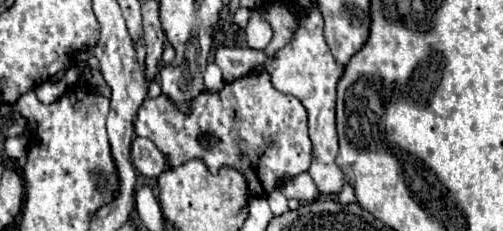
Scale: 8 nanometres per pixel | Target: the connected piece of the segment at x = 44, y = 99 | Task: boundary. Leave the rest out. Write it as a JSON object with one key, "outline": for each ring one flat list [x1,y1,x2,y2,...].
{"outline":[[61,80,59,86,55,82,45,82,45,84,35,88,35,94,37,94,41,104,51,104,51,102,55,102,63,94,63,90,67,90,67,88,61,88,61,86,67,86,65,80]]}

